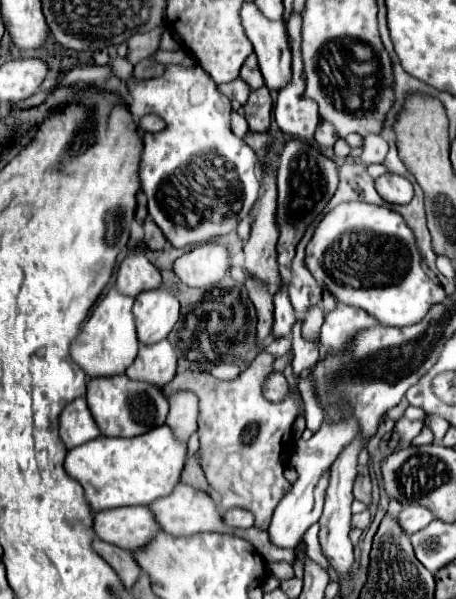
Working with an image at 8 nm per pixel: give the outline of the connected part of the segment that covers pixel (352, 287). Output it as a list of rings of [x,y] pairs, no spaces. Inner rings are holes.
[[[363,201],[341,203],[317,225],[307,245],[307,267],[337,301],[371,313],[381,325],[409,327],[425,319],[439,279],[429,273],[413,231],[397,211]]]

